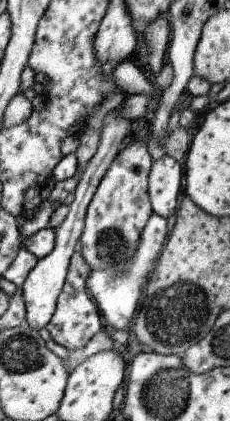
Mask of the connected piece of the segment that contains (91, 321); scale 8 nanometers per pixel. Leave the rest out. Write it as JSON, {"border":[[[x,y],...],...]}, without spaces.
{"border":[[[77,251],[72,256],[67,280],[58,298],[56,311],[46,327],[52,340],[70,350],[82,349],[103,329],[99,305],[90,299],[88,288],[86,289],[86,279],[92,270],[81,251]]]}

